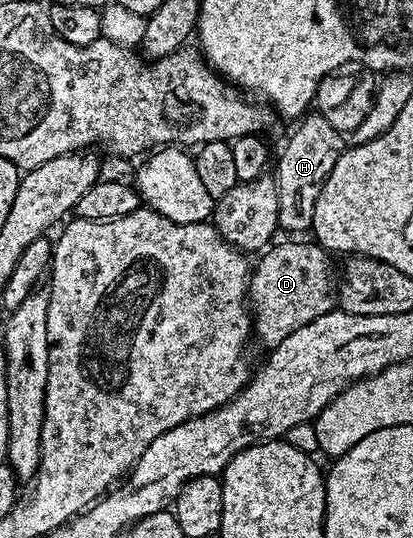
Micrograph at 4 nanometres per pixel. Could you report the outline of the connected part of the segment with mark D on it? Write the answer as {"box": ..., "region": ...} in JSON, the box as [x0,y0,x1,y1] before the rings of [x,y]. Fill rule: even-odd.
{"box":[248,239,335,347],"region":[[[285,239],[270,244],[258,256],[249,274],[248,300],[251,302],[251,329],[265,347],[283,343],[291,331],[307,327],[311,319],[327,315],[335,308],[335,280],[329,266],[330,254],[312,240]]]}

